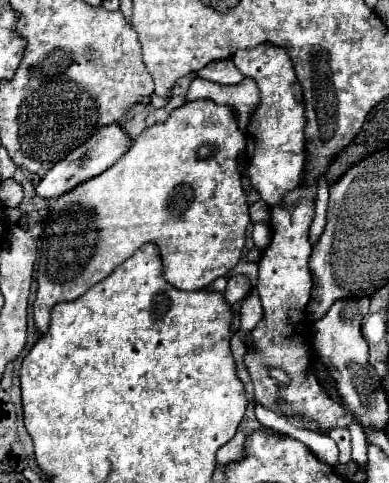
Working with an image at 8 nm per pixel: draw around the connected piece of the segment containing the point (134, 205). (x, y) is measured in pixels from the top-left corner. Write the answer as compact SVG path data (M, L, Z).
M192 100L182 104L180 108L176 108L170 118L166 122L148 126L130 146L130 150L114 164L110 166L106 172L78 184L78 188L72 188L70 192L66 192L64 196L58 196L54 206L50 206L50 216L44 222L44 232L42 232L42 242L40 242L40 264L38 264L38 294L36 294L36 302L34 302L34 322L38 326L38 332L46 332L48 324L50 324L50 310L60 304L60 302L70 302L76 300L78 296L82 296L86 290L90 290L94 284L98 284L100 280L108 278L124 260L128 260L142 244L146 242L154 242L160 246L162 256L164 256L164 278L180 288L180 290L202 290L208 288L216 278L226 276L240 260L242 256L242 248L244 248L244 234L246 234L246 226L250 224L250 214L248 214L248 196L242 188L242 178L240 178L240 170L238 170L238 154L240 150L244 150L246 146L246 136L240 132L238 128L238 120L234 116L234 110L230 106L220 106L212 100Z

